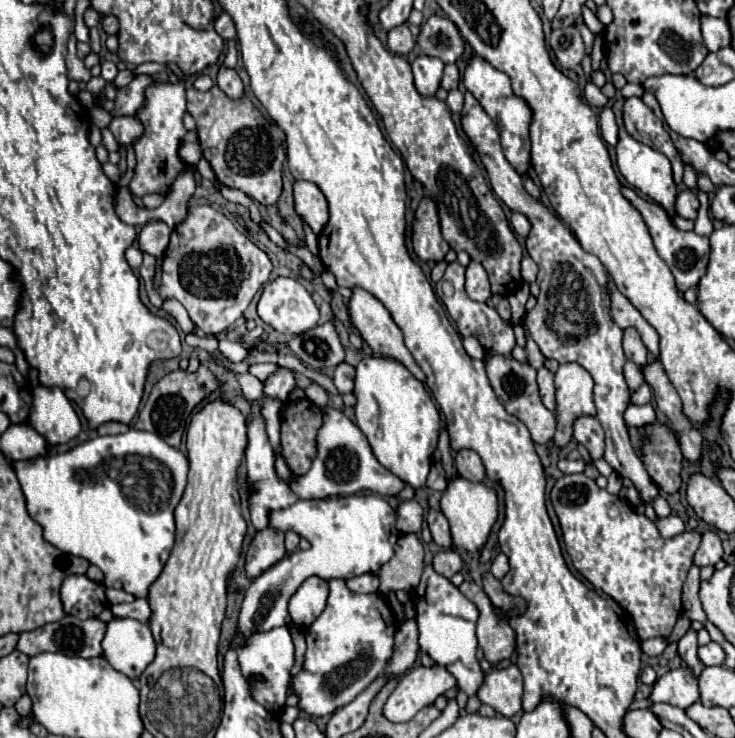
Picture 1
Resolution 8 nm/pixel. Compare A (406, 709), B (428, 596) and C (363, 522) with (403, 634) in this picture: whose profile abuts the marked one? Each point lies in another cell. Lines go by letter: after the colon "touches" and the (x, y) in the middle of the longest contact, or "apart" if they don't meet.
A: touches (406, 671)
B: touches (418, 633)
C: apart

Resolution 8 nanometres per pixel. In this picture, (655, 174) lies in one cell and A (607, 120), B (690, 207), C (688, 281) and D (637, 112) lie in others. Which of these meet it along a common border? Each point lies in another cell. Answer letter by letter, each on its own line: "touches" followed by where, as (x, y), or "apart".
A: touches (616, 125)
B: touches (675, 201)
C: touches (651, 199)
D: touches (647, 145)

